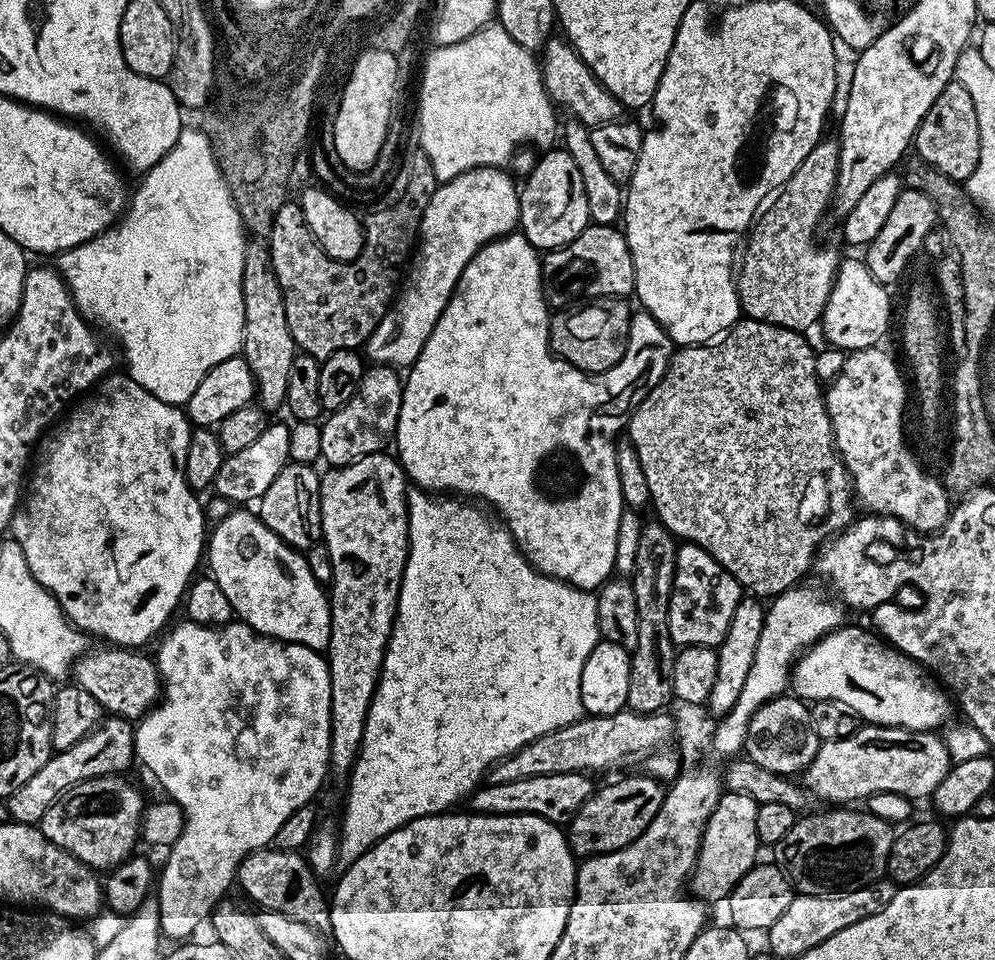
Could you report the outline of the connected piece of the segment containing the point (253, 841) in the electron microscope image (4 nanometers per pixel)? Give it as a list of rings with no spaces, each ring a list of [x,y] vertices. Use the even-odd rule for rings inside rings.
[[[183,622],[177,626],[173,632],[165,631],[163,633],[164,641],[160,644],[160,649],[154,652],[154,659],[156,661],[156,669],[160,672],[160,678],[162,681],[162,695],[158,703],[149,710],[145,712],[143,716],[140,717],[138,723],[135,725],[134,731],[136,733],[136,755],[135,759],[140,760],[145,764],[146,767],[152,771],[152,776],[165,788],[167,799],[174,801],[179,808],[184,811],[185,822],[182,834],[178,838],[178,842],[174,842],[171,848],[167,849],[166,856],[168,856],[168,865],[164,868],[164,873],[159,873],[158,876],[158,888],[160,886],[161,892],[158,893],[158,899],[160,902],[160,930],[165,937],[168,936],[172,942],[184,942],[189,939],[188,936],[200,923],[207,921],[211,917],[213,910],[215,910],[216,905],[220,903],[221,900],[225,899],[229,895],[228,887],[233,887],[234,881],[236,879],[236,871],[238,866],[243,862],[248,855],[250,855],[254,850],[259,848],[269,847],[275,841],[276,835],[278,834],[278,829],[282,827],[282,822],[286,822],[286,818],[290,818],[290,814],[294,814],[294,810],[298,810],[304,804],[312,804],[314,798],[312,795],[319,790],[324,784],[324,775],[327,777],[329,775],[330,769],[328,767],[328,759],[330,758],[330,670],[328,669],[327,659],[319,651],[314,649],[308,649],[304,645],[296,645],[294,642],[276,640],[272,636],[264,636],[262,633],[258,633],[251,628],[250,625],[243,624],[241,622],[229,622],[219,626],[213,626],[210,624],[194,624],[191,622]]]

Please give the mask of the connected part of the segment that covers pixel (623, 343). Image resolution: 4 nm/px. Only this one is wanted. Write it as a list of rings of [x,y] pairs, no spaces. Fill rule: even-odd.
[[[605,296],[598,300],[589,300],[576,306],[573,312],[560,312],[551,317],[550,327],[548,329],[548,339],[552,345],[552,351],[565,360],[566,363],[572,364],[582,372],[605,372],[610,370],[622,358],[622,354],[628,345],[628,335],[634,315],[633,309],[628,309],[629,301],[618,296]]]

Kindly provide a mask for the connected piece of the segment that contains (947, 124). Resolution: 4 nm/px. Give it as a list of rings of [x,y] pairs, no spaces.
[[[959,82],[950,83],[942,94],[938,94],[938,98],[934,98],[934,106],[926,110],[926,118],[922,118],[918,126],[914,141],[915,155],[926,161],[929,168],[935,168],[952,180],[967,182],[970,174],[974,174],[974,166],[978,166],[979,149],[978,114],[972,88]]]

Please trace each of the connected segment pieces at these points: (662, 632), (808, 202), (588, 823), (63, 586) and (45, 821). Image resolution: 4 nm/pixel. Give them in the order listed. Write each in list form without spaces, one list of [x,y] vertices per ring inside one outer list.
[[[645,519],[638,534],[638,551],[630,573],[634,603],[638,605],[638,646],[630,650],[630,690],[626,690],[627,711],[638,714],[665,711],[672,694],[672,658],[674,645],[670,638],[670,594],[674,586],[674,566],[678,541],[664,523]]]
[[[821,138],[814,150],[810,150],[810,154],[802,158],[802,166],[798,166],[794,174],[790,174],[788,181],[782,187],[769,192],[746,233],[746,243],[738,260],[736,289],[740,299],[740,311],[749,320],[793,328],[795,332],[804,334],[815,320],[817,323],[824,315],[824,307],[830,298],[830,290],[836,281],[836,272],[842,259],[841,253],[836,253],[834,249],[819,248],[816,245],[816,227],[819,226],[824,212],[826,216],[832,203],[840,161],[839,139],[828,139]]]
[[[624,776],[605,788],[597,787],[586,802],[572,816],[566,825],[568,844],[572,847],[572,855],[577,858],[601,856],[614,850],[622,850],[622,846],[630,846],[634,838],[638,838],[654,822],[658,810],[662,810],[665,785],[655,776]]]
[[[109,374],[100,381],[98,387],[91,394],[85,395],[83,398],[75,401],[74,407],[39,441],[38,444],[38,456],[40,452],[40,461],[35,461],[34,467],[31,469],[30,483],[26,488],[26,495],[23,497],[22,503],[17,507],[16,512],[12,515],[12,521],[10,523],[10,536],[19,544],[22,554],[26,558],[26,566],[30,566],[30,574],[34,574],[34,578],[39,584],[52,595],[55,600],[60,604],[60,608],[64,611],[64,617],[70,621],[75,628],[79,628],[81,632],[87,634],[89,637],[95,638],[95,636],[105,636],[107,643],[112,646],[119,646],[122,648],[130,648],[133,650],[139,649],[140,644],[144,644],[156,631],[159,633],[161,629],[165,627],[164,623],[167,622],[171,616],[172,611],[181,607],[182,601],[188,591],[188,585],[190,581],[197,575],[196,563],[201,563],[202,557],[206,552],[206,527],[204,528],[204,512],[200,509],[201,497],[197,493],[192,491],[191,486],[186,482],[184,477],[184,467],[186,466],[186,446],[190,446],[190,434],[192,433],[193,425],[190,423],[185,409],[175,404],[167,404],[162,402],[162,398],[154,398],[154,394],[150,394],[142,386],[138,386],[138,382],[134,382],[128,375]]]
[[[120,774],[90,778],[59,793],[50,810],[40,819],[40,833],[88,868],[115,868],[137,851],[136,840],[138,844],[141,839],[140,822],[146,807],[139,790],[124,778]]]

